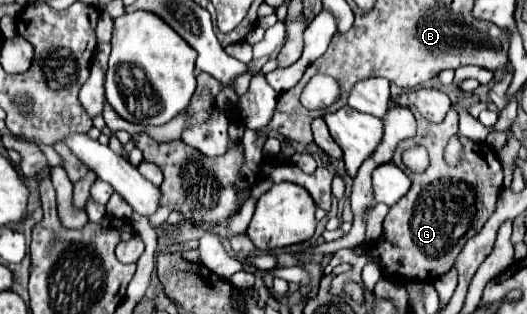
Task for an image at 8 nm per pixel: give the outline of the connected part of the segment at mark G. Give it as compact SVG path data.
M414 107L412 113L418 123L418 133L416 137L406 141L426 145L426 149L430 151L430 167L422 175L410 173L410 191L402 199L398 199L396 205L390 207L384 219L382 237L370 243L368 251L364 247L364 253L360 255L356 255L352 249L340 249L334 253L326 269L334 269L338 263L350 263L352 275L346 275L346 279L354 279L360 283L362 267L366 263L376 263L380 267L384 259L388 259L388 263L392 263L392 259L404 259L404 283L430 283L432 279L438 279L448 269L452 269L452 263L462 245L478 233L478 229L488 221L494 211L502 187L502 165L496 159L496 153L484 143L476 143L474 151L474 141L460 135L458 139L462 143L462 159L460 165L452 169L444 161L444 149L450 137L458 135L458 113L450 109L442 123L430 123L420 113L416 113Z

